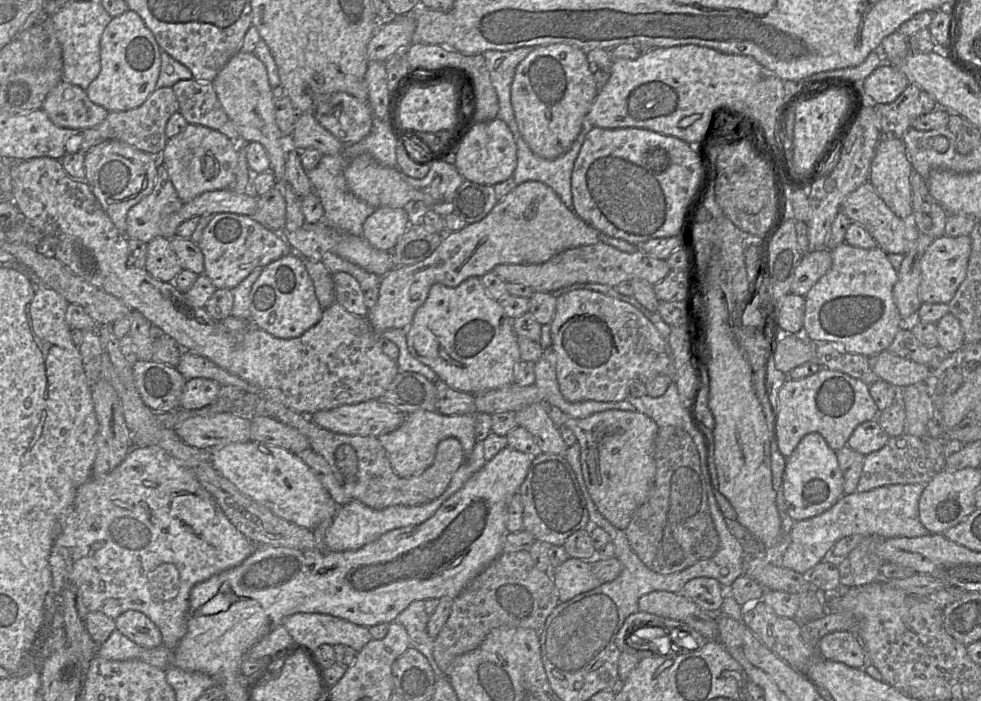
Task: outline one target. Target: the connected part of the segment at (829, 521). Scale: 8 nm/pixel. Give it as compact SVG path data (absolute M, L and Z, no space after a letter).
M892 484L866 492L843 494L828 510L818 516L796 521L790 542L781 558L781 566L803 575L830 556L835 543L845 536L861 534L882 538L920 537L931 534L919 519L919 499L926 484Z

